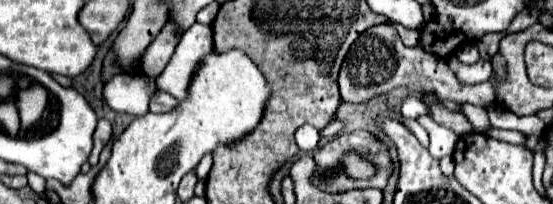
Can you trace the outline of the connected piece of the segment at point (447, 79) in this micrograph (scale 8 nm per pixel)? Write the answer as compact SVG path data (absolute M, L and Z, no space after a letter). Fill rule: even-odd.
M377 24L365 30L355 44L347 52L347 60L343 60L341 72L339 72L339 94L341 100L351 104L367 102L379 94L385 94L397 86L405 86L413 92L423 92L425 96L435 92L443 100L451 102L471 102L477 106L489 106L493 104L493 88L491 84L475 84L465 86L459 84L453 72L447 68L443 58L437 58L435 54L423 50L423 48L407 48L393 24Z

